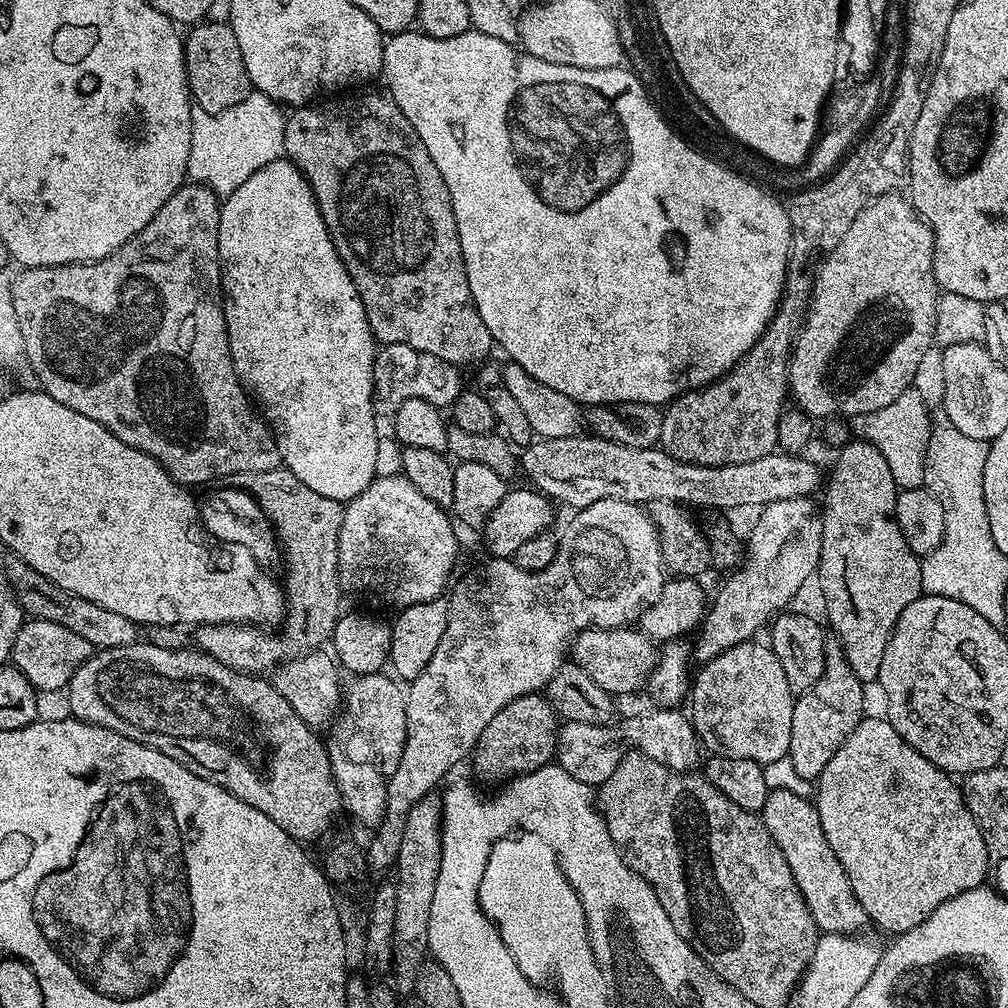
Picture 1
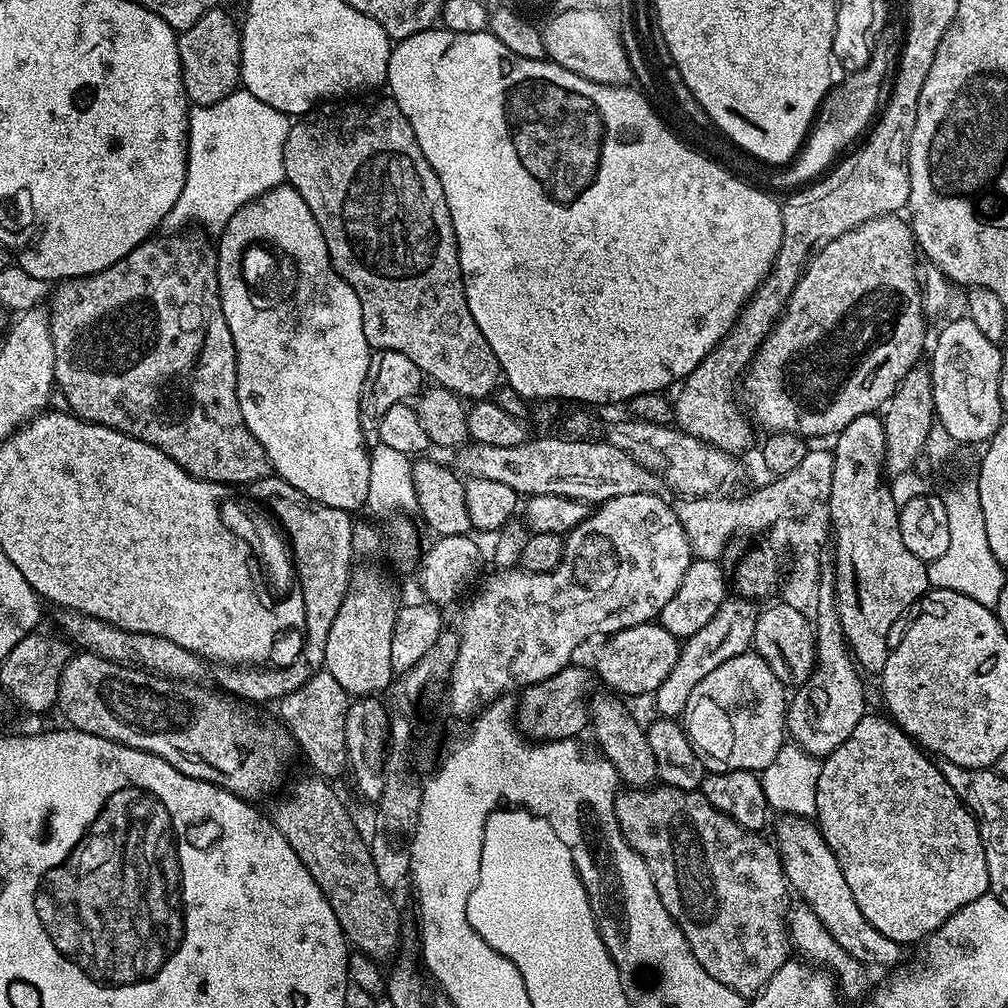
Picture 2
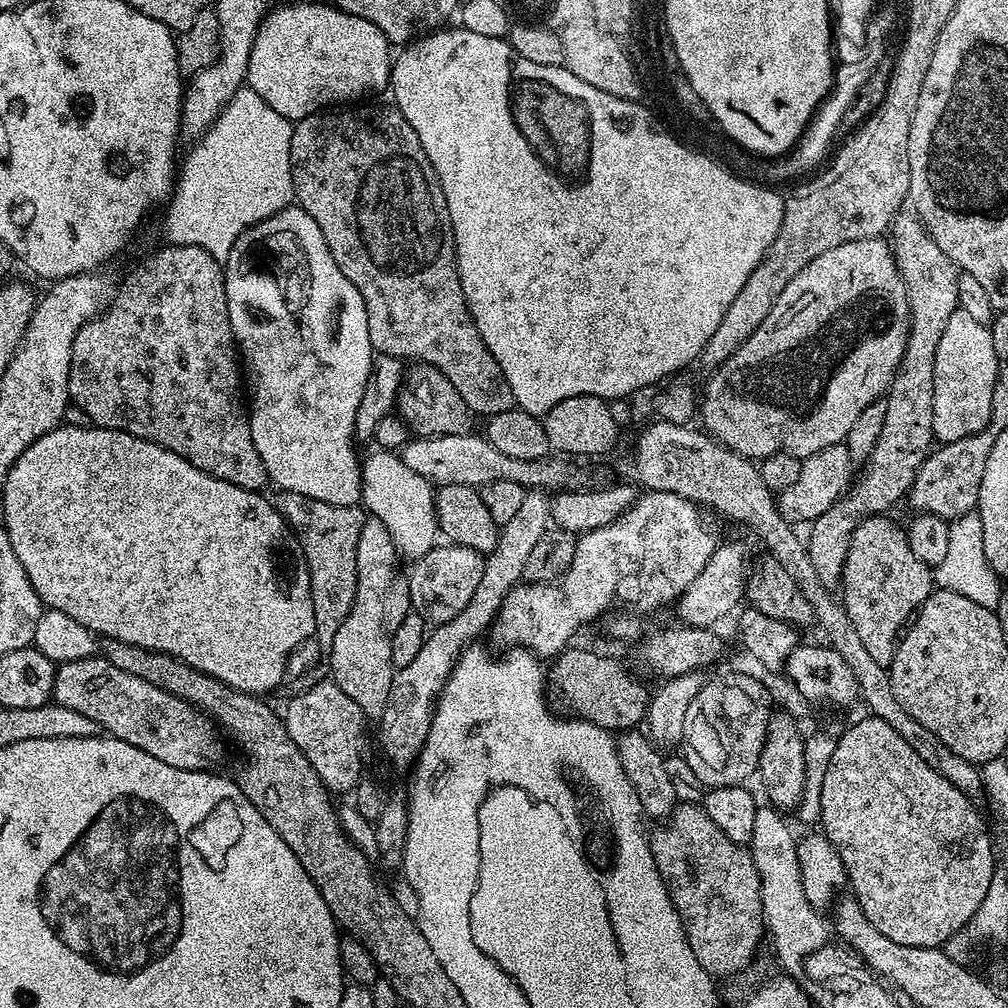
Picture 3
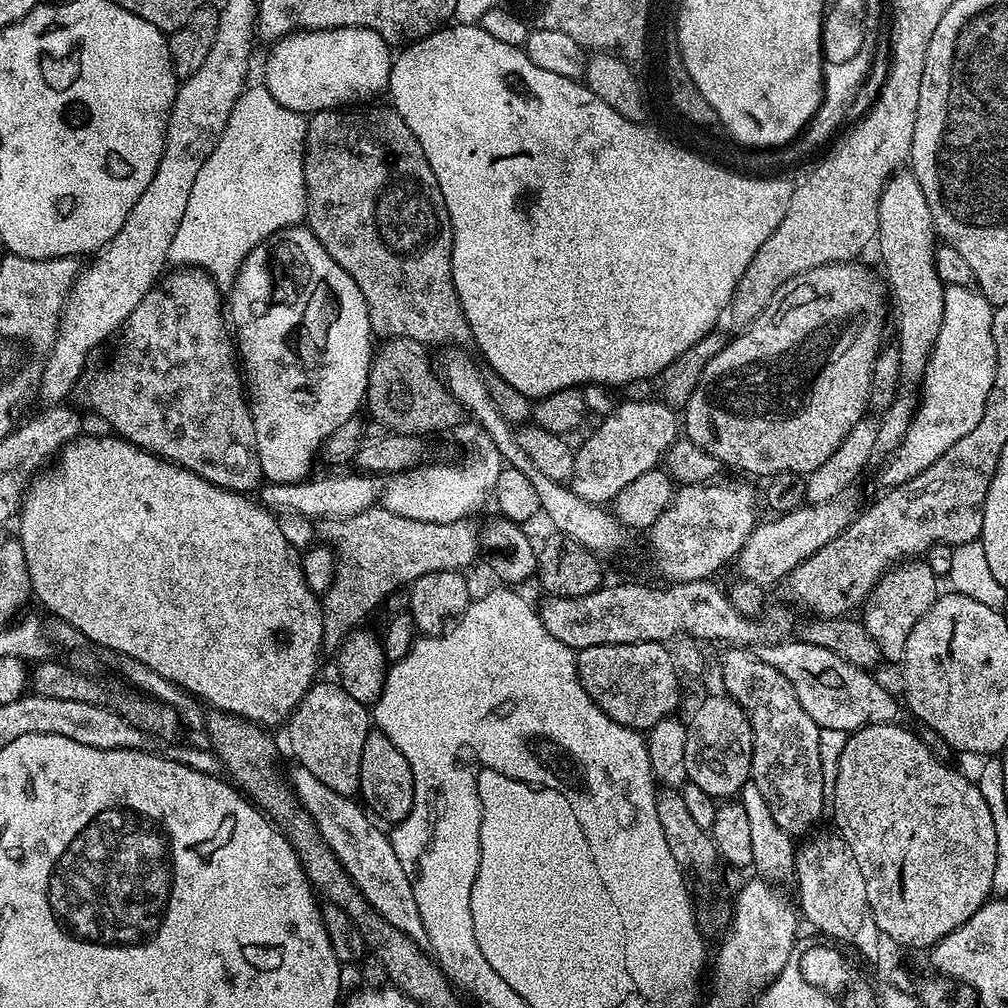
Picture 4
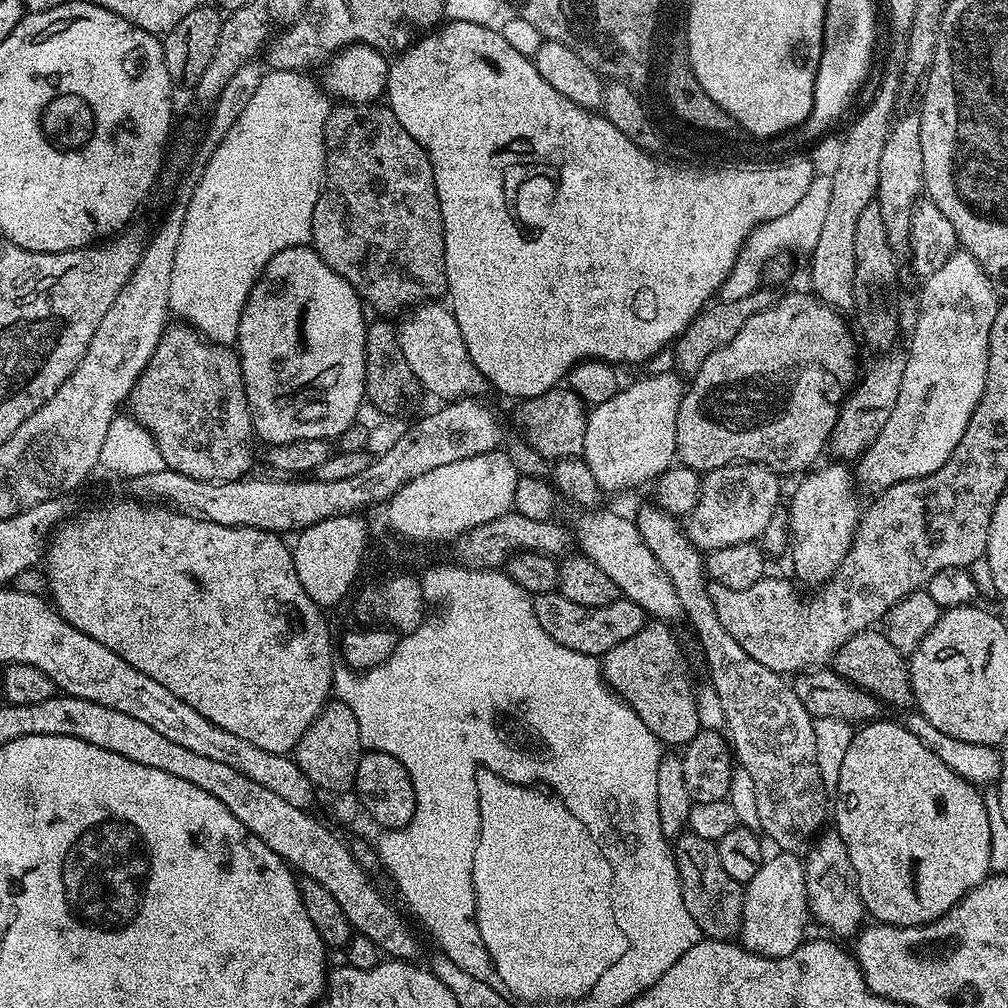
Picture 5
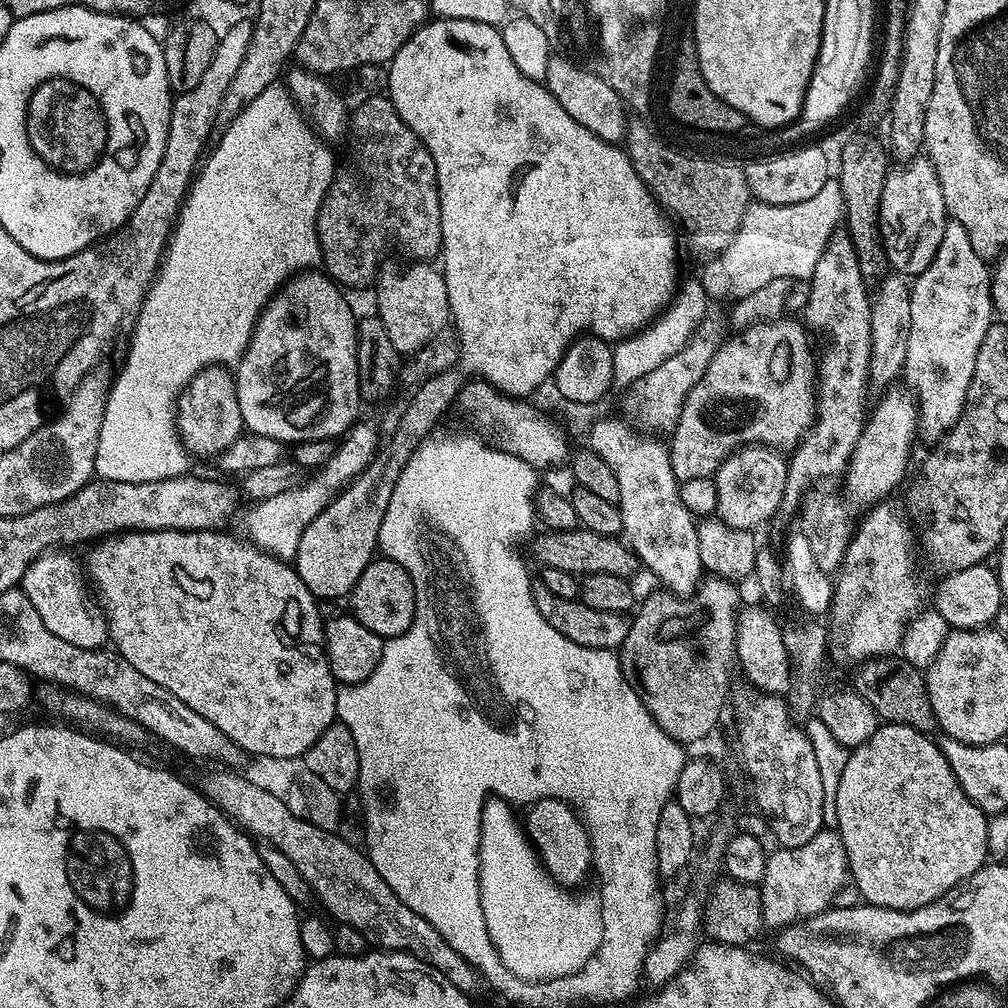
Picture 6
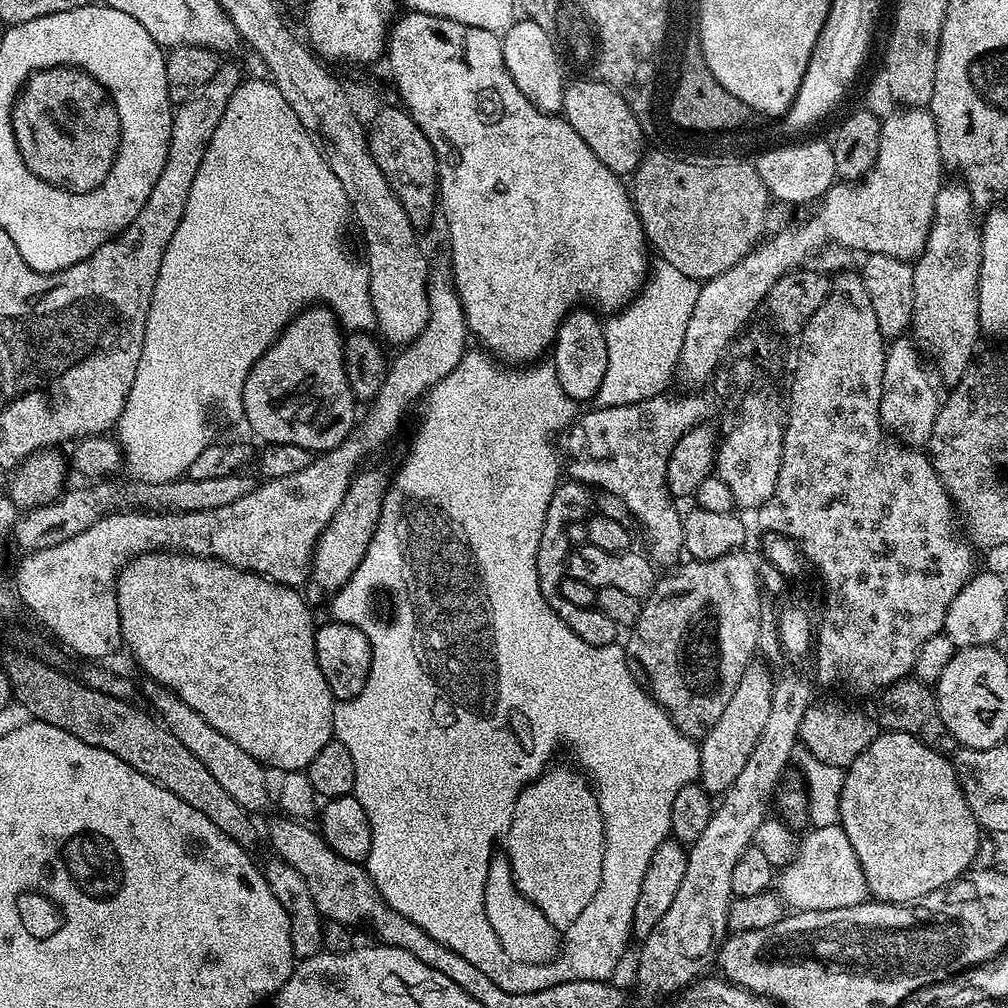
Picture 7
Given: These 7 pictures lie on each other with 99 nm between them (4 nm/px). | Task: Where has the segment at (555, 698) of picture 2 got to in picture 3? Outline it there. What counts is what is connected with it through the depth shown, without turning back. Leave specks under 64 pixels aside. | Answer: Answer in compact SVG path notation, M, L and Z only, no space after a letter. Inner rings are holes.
M569 646L555 657L556 666L550 670L550 684L564 699L569 713L590 720L599 728L609 730L635 729L648 715L650 688L636 676L631 676L612 656L599 656L588 648Z

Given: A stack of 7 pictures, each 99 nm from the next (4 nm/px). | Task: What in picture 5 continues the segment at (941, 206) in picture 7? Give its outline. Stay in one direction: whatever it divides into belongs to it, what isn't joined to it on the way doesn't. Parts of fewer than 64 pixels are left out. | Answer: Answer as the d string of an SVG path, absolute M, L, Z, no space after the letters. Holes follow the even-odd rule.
M957 250L950 258L946 258L939 270L934 270L934 274L923 277L922 284L924 289L920 292L920 313L916 316L912 341L906 347L898 402L894 402L894 411L886 426L882 426L882 434L878 434L878 438L874 438L872 445L859 457L860 466L854 472L855 483L871 494L885 492L898 482L921 480L944 465L950 454L954 454L954 446L962 442L962 434L966 434L966 426L986 386L990 326L994 326L994 318L1002 303L992 280L970 253Z

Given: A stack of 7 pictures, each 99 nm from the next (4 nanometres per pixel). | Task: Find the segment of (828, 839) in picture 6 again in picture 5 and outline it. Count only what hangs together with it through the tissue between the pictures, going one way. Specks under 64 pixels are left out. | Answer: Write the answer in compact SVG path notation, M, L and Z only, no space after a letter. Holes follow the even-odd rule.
M780 850L777 856L769 855L764 864L743 885L744 905L741 910L741 924L738 940L743 947L756 956L782 958L800 944L805 943L804 931L810 923L808 909L805 861L792 850Z

